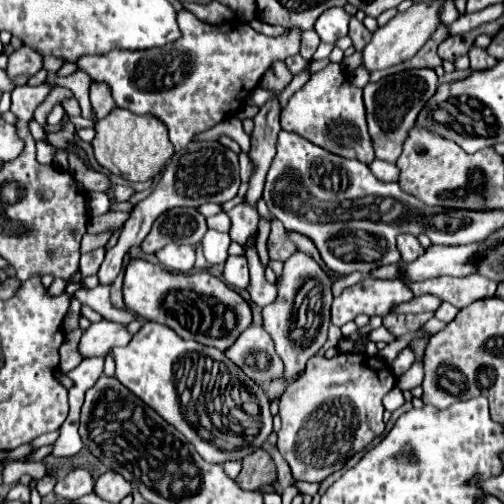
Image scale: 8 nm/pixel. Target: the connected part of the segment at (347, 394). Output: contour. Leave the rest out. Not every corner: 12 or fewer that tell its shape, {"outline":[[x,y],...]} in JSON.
{"outline":[[314,355],[282,395],[278,451],[324,481],[384,431],[396,377]]}

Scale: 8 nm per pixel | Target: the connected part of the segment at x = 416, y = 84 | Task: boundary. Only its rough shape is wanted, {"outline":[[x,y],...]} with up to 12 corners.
{"outline":[[434,69],[364,87],[376,159],[396,163],[438,89]]}

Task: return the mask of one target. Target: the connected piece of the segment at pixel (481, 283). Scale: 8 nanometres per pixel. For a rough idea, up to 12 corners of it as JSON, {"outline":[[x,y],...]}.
{"outline":[[482,275],[406,281],[416,297],[434,293],[462,309],[492,297]]}

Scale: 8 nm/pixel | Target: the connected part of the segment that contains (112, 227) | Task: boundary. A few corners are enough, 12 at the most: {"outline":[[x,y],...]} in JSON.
{"outline":[[128,213],[90,219],[88,233],[116,231]]}

